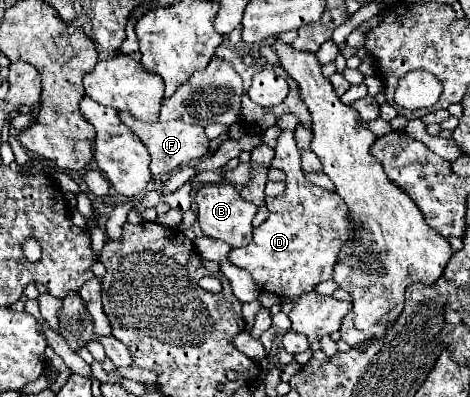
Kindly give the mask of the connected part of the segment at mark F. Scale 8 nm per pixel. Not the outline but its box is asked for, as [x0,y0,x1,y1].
[119,112,209,178]

